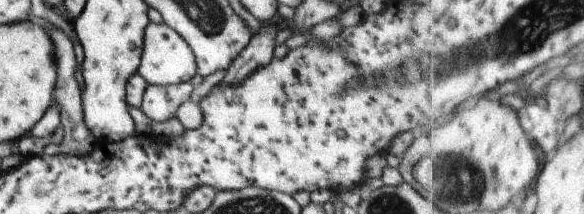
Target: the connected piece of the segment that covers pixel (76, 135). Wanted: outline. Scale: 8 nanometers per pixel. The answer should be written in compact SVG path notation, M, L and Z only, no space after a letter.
M38 20L38 21L42 22L41 26L43 26L46 29L46 32L50 35L50 38L52 39L52 42L54 45L54 51L53 51L52 55L53 55L55 63L56 63L56 82L55 82L55 87L53 88L53 91L52 91L52 100L55 100L55 103L58 105L59 113L60 113L60 124L61 124L61 127L63 127L63 139L62 139L61 143L59 143L59 145L47 144L43 149L43 154L47 154L50 156L56 156L57 154L59 154L59 155L71 154L72 156L77 156L77 157L89 155L92 151L92 146L94 145L96 138L92 134L90 134L90 131L85 127L85 124L83 121L81 93L75 83L75 67L76 67L75 65L76 65L76 63L75 63L75 56L73 55L72 43L69 40L69 38L66 37L66 35L64 35L61 31L59 31L55 27L51 26L48 23L44 23L43 21L40 21L40 20Z

